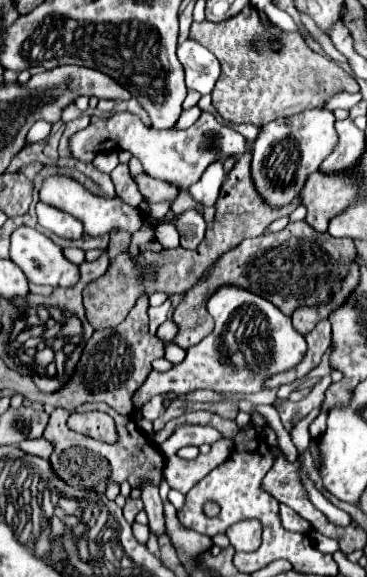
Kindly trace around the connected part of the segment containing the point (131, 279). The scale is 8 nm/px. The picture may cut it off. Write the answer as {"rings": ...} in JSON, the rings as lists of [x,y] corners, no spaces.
{"rings":[[[246,149],[246,153],[238,157],[236,165],[226,175],[220,189],[220,197],[216,199],[216,205],[214,205],[216,207],[214,223],[206,227],[206,237],[196,249],[188,251],[188,249],[176,247],[176,249],[162,249],[160,253],[140,251],[136,259],[130,253],[120,253],[116,255],[116,259],[110,261],[110,267],[102,277],[94,279],[92,283],[84,287],[84,309],[94,329],[106,329],[106,327],[118,325],[134,307],[136,299],[142,295],[152,295],[156,291],[162,291],[168,297],[176,293],[178,295],[186,293],[200,279],[204,269],[212,265],[222,253],[234,249],[240,241],[248,237],[258,237],[258,233],[266,233],[272,221],[292,213],[300,205],[300,197],[296,197],[290,205],[286,205],[286,209],[270,209],[266,201],[258,197],[254,189],[254,181],[250,181],[250,157],[252,153],[250,149]]]}

